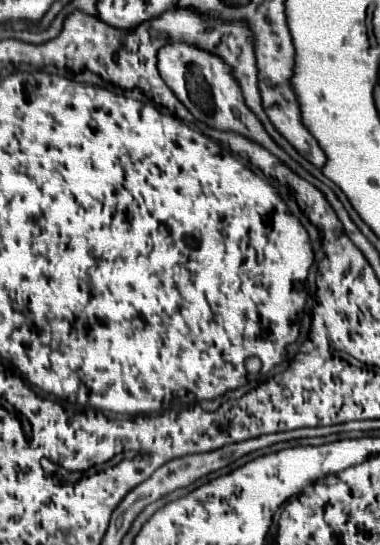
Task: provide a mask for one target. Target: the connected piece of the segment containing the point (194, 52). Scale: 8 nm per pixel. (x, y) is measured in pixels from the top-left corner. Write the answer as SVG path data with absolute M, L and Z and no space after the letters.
M186 40L168 42L158 50L158 70L164 82L172 88L172 92L182 100L182 104L194 114L196 120L206 122L212 128L220 130L236 130L254 142L262 144L268 150L274 150L276 144L270 134L264 130L258 116L246 106L242 88L234 78L234 70L220 56L190 44Z

